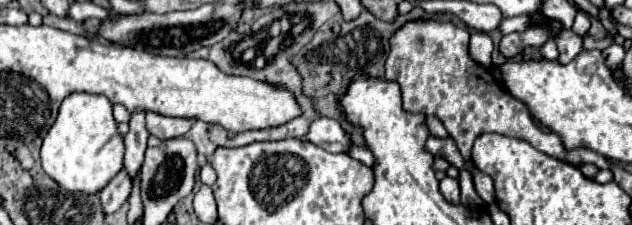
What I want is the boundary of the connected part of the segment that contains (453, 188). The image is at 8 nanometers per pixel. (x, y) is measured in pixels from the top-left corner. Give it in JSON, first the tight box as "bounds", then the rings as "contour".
{"bounds":[440,177,460,205],"contour":[[[444,177],[440,181],[440,193],[444,195],[444,199],[448,199],[448,203],[458,205],[460,203],[460,185],[458,185],[458,179]]]}

